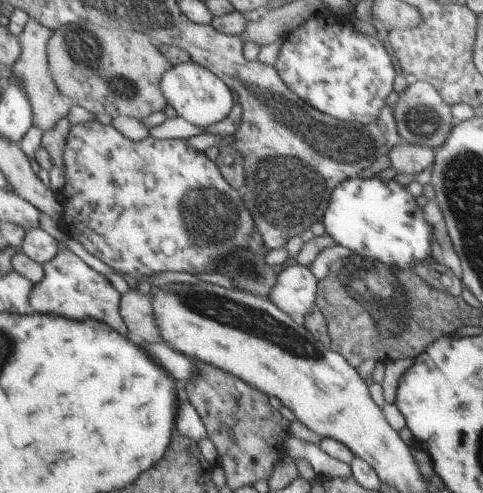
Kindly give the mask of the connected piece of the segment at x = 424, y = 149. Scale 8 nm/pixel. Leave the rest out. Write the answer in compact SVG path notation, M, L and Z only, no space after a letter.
M410 142L396 144L386 153L390 157L391 167L396 170L397 174L406 174L406 176L415 177L432 166L435 160L435 152L428 146L410 144Z

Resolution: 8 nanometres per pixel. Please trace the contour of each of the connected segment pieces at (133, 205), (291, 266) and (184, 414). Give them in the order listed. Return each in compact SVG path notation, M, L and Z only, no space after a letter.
M97 120L86 122L85 124L76 124L70 128L68 138L66 138L66 148L64 148L64 176L66 176L66 184L64 184L64 188L57 191L63 207L63 214L60 218L70 228L67 233L70 238L80 242L86 248L88 254L96 256L104 264L108 264L110 268L120 272L120 275L128 274L134 280L144 281L156 276L156 274L160 274L160 272L196 272L196 274L213 272L213 269L216 268L216 258L218 256L226 254L227 251L234 247L249 247L248 236L253 234L254 224L252 224L250 212L244 206L241 192L235 189L232 190L221 176L215 162L212 162L205 152L195 151L188 144L188 140L158 140L149 135L148 138L144 138L140 142L134 142L134 140L124 138L113 125L104 126Z
M292 261L284 264L284 270L277 275L268 300L300 321L316 309L317 286L311 270Z
M184 381L176 382L178 390L178 414L176 414L176 430L184 434L186 438L199 444L201 440L208 437L207 428L198 415L198 412L191 406L186 397L185 389L187 383Z

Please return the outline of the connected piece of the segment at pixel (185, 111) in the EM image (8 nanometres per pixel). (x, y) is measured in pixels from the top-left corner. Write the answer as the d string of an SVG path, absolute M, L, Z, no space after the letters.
M191 61L171 67L162 76L161 92L178 117L198 127L208 127L223 121L235 105L233 91L210 70Z

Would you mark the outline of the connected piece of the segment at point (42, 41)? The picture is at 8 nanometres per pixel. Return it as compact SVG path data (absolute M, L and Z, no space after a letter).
M29 19L24 30L17 37L20 44L20 59L13 65L16 78L20 80L24 94L28 96L28 102L32 104L33 125L38 126L42 132L51 132L58 126L58 122L66 118L73 103L62 96L56 88L54 80L50 76L47 62L47 45L52 30L46 28L38 20Z

